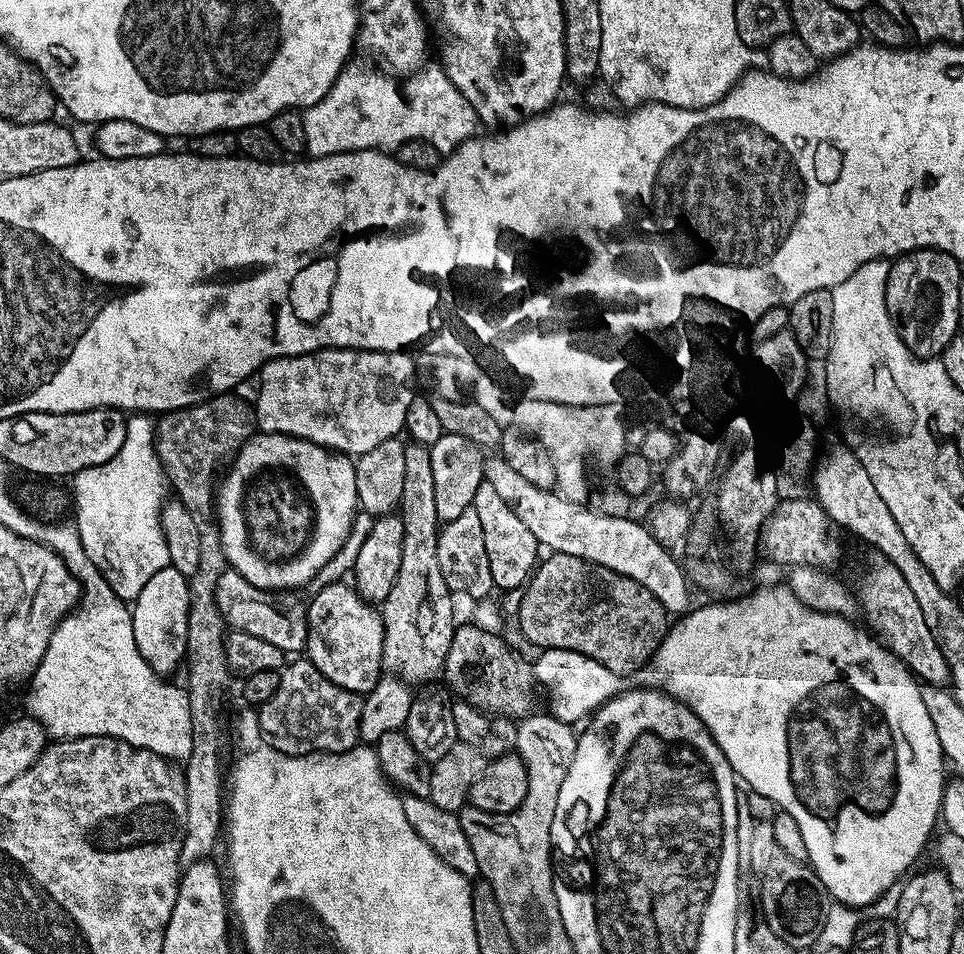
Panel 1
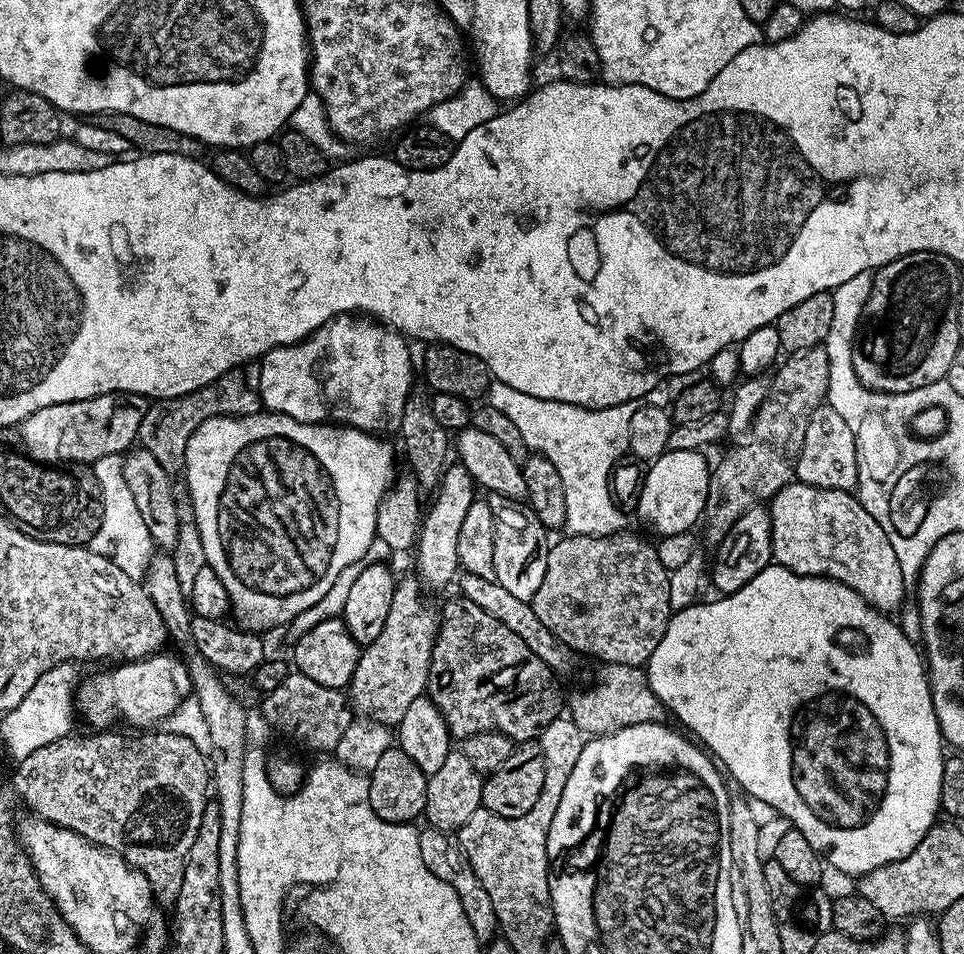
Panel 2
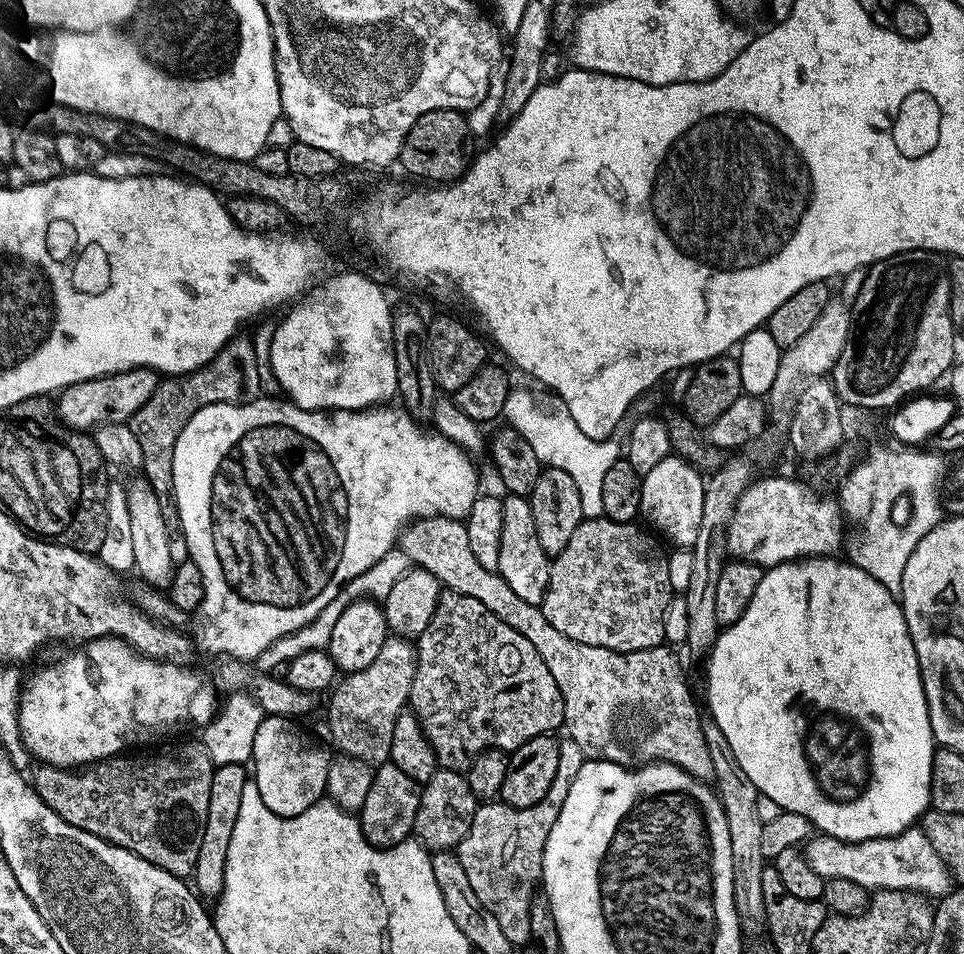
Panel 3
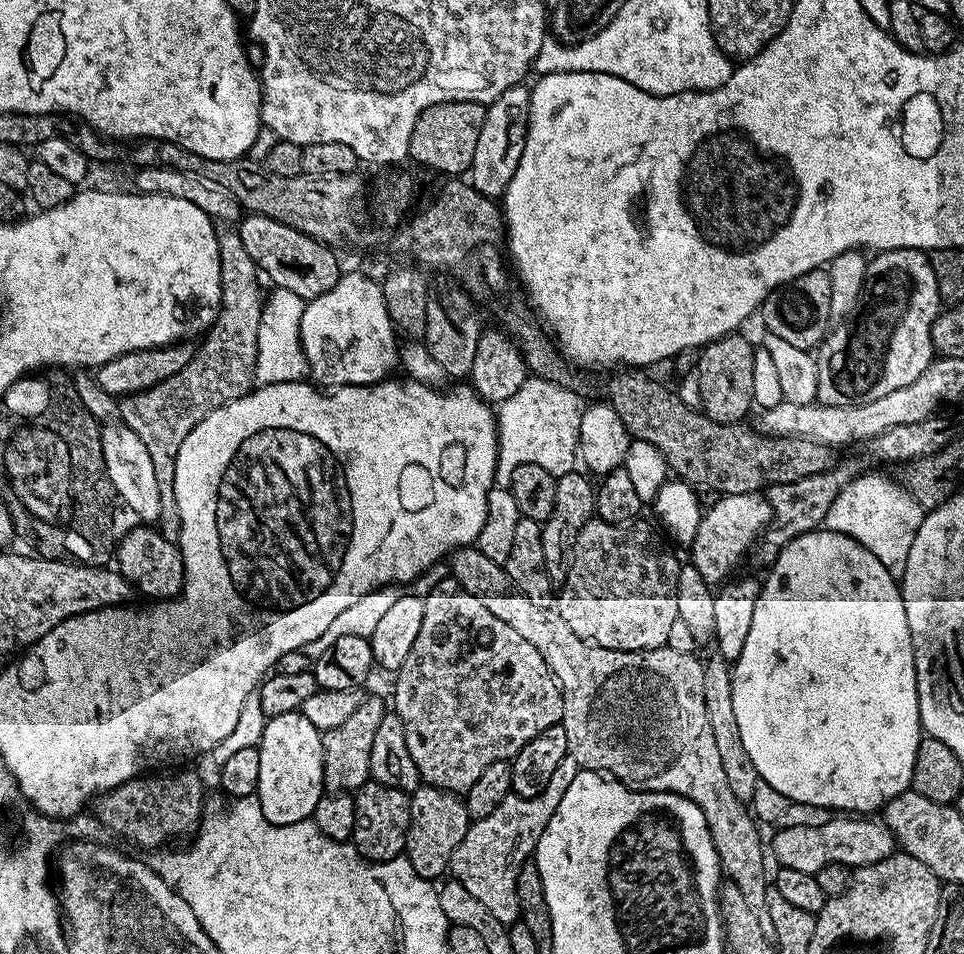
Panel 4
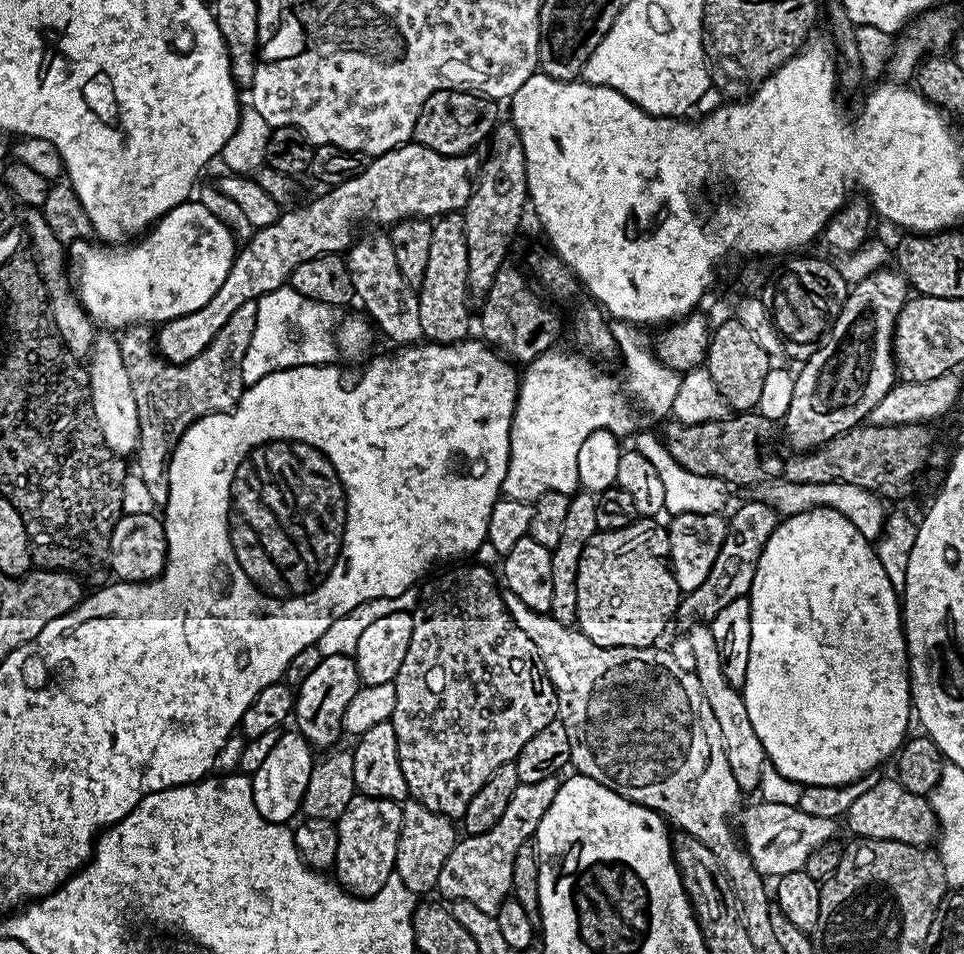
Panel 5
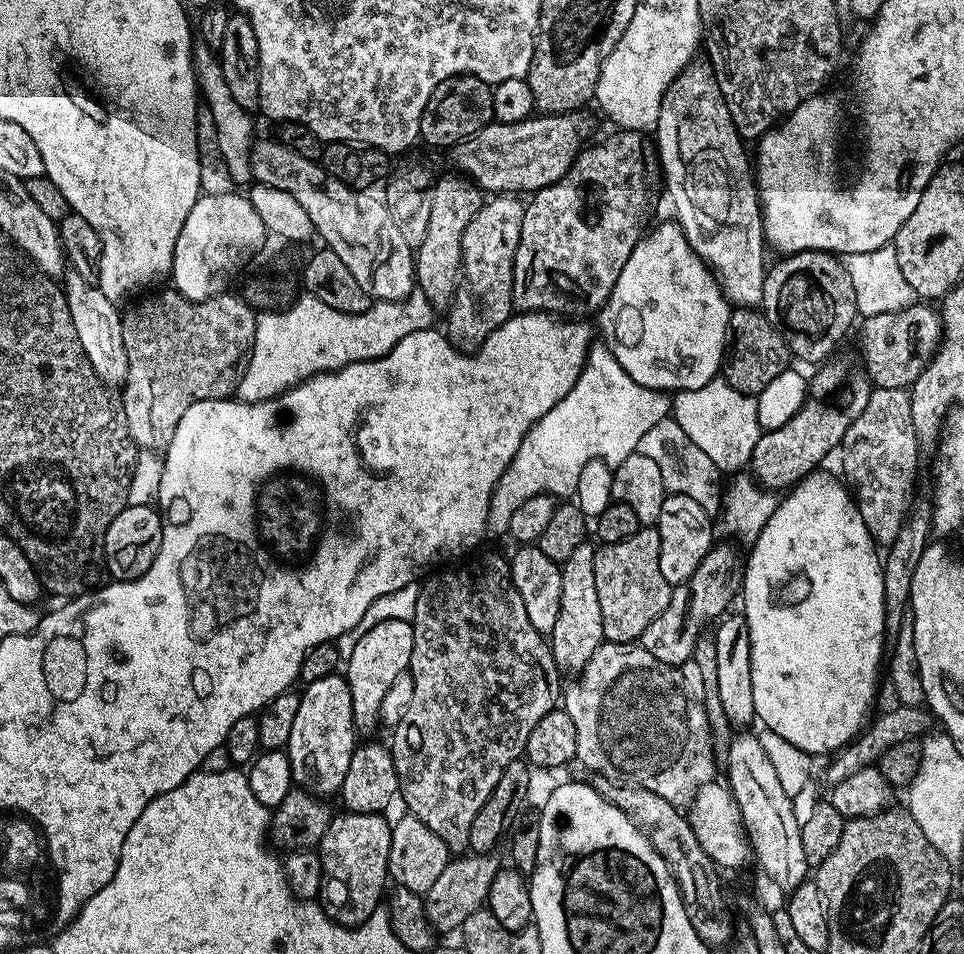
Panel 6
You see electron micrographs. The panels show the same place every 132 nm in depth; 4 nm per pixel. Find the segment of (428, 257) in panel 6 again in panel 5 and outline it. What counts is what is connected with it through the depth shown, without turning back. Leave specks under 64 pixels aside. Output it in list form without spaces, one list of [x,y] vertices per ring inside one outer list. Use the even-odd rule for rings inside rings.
[[[449,212],[432,225],[430,259],[426,274],[418,286],[424,340],[434,344],[458,344],[469,339],[468,332],[468,247],[464,233],[464,217],[460,212]]]

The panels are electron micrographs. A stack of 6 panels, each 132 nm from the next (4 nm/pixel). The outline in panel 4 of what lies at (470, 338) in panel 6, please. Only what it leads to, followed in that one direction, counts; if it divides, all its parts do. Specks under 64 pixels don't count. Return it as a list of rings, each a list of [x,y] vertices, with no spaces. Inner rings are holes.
[[[521,82],[510,86],[510,90],[502,90],[502,94],[498,94],[498,98],[487,105],[482,134],[478,134],[478,146],[474,149],[474,162],[470,169],[470,183],[479,190],[480,195],[489,198],[503,197],[510,178],[514,178],[514,170],[518,170],[518,162],[522,158],[522,150],[528,137],[531,101],[529,85]]]

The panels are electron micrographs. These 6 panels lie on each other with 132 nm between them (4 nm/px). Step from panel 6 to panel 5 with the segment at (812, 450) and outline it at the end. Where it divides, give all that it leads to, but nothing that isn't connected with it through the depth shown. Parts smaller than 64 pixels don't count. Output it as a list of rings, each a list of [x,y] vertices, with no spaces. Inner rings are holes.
[[[881,270],[865,280],[851,285],[848,299],[832,327],[832,334],[812,357],[799,365],[800,373],[794,376],[794,394],[790,398],[790,410],[782,414],[784,436],[797,453],[803,454],[830,438],[863,425],[887,392],[898,383],[896,363],[893,360],[893,332],[896,318],[910,297],[910,285],[899,270]]]

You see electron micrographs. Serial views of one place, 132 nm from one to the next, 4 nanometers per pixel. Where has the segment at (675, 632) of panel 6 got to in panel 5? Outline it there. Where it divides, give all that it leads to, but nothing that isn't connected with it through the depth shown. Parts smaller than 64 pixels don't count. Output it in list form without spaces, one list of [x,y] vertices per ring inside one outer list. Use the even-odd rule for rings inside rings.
[[[767,503],[744,504],[733,516],[727,517],[728,529],[722,542],[722,550],[718,550],[718,558],[714,558],[714,566],[710,566],[710,574],[698,590],[687,593],[681,599],[678,609],[679,619],[687,622],[711,622],[722,610],[722,606],[734,602],[734,598],[748,596],[752,591],[754,570],[758,570],[758,558],[762,558],[762,550],[776,529],[778,516]]]

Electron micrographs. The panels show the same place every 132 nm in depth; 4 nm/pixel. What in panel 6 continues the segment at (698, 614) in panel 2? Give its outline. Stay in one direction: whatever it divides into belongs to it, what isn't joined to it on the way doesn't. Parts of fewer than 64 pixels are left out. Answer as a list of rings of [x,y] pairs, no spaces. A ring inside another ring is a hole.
[[[824,471],[811,472],[785,495],[789,495],[785,500],[783,497],[777,503],[774,514],[770,514],[770,522],[766,522],[762,534],[758,534],[756,543],[751,545],[749,552],[752,553],[747,553],[742,585],[742,601],[744,600],[742,615],[750,630],[750,682],[754,682],[756,720],[765,729],[778,734],[786,742],[792,743],[798,750],[808,753],[812,758],[824,756],[827,752],[836,754],[864,732],[870,720],[868,711],[876,700],[876,679],[880,676],[880,659],[884,660],[886,656],[886,650],[884,654],[884,640],[886,641],[884,570],[881,553],[870,530],[866,530],[866,522],[862,522],[862,514],[858,510],[853,493],[847,487],[844,489],[830,473]]]

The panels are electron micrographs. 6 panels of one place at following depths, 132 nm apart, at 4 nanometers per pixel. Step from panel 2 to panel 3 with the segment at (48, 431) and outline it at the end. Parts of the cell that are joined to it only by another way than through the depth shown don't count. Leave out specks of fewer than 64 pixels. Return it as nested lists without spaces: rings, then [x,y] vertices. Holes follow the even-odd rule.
[[[132,368],[129,372],[80,382],[59,393],[58,419],[64,427],[85,434],[104,425],[124,424],[154,398],[154,390],[158,390],[161,379],[160,373],[152,368]]]

